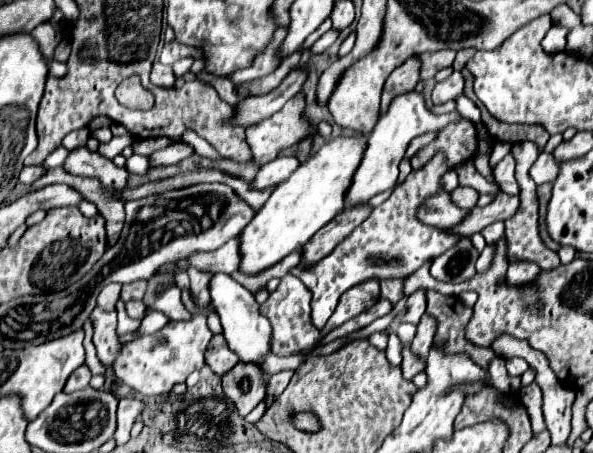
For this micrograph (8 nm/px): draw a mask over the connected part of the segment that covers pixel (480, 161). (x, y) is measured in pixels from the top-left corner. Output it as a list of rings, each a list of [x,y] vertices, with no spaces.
[[[479,154],[479,156],[475,156],[473,164],[475,164],[475,168],[477,168],[487,180],[495,182],[495,180],[493,180],[493,174],[491,174],[491,168],[489,168],[489,156],[487,156],[487,154]]]

